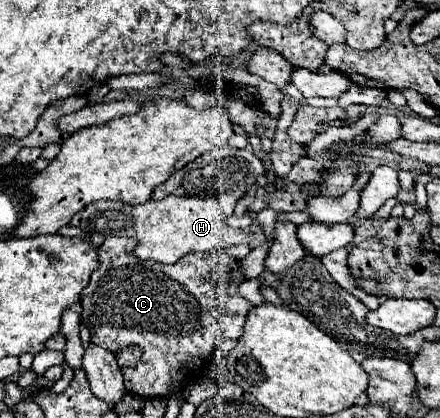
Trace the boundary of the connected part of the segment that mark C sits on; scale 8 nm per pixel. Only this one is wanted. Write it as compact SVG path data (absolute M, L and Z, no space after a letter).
M109 236L99 248L99 268L91 274L89 286L81 294L81 320L91 330L91 340L113 354L127 346L139 346L147 362L137 362L135 366L123 368L125 388L131 394L141 398L165 398L173 390L183 390L191 382L203 378L207 364L215 358L215 352L225 340L239 340L243 324L247 320L247 312L253 308L249 300L245 300L237 288L247 278L243 274L241 262L229 256L225 250L213 252L195 252L179 262L167 266L153 260L139 260L133 254L137 246L135 238Z

